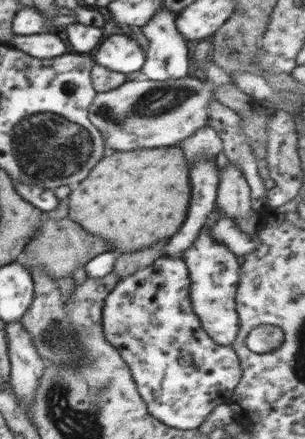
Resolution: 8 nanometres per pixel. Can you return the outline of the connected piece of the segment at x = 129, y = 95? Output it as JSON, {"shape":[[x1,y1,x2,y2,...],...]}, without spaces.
{"shape":[[131,78,117,89,97,92,90,108,89,120,100,131,104,147,130,151,136,147,177,146,190,138,208,121,208,106,214,97,214,85,204,80,182,78,174,81,152,81]]}

